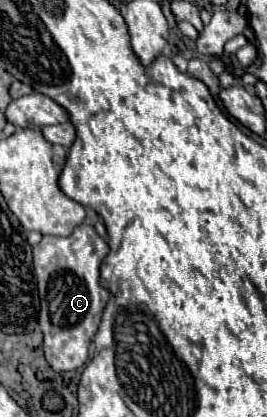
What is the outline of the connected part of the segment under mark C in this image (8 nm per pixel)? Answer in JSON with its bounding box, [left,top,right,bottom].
[33,223,109,371]

